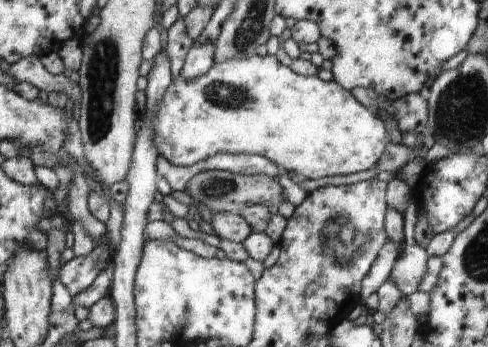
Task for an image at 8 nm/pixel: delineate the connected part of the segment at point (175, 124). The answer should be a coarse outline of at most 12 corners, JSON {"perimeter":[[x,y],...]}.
{"perimeter":[[269,53],[180,74],[152,116],[191,167],[264,156],[307,179],[369,170],[383,120]]}

